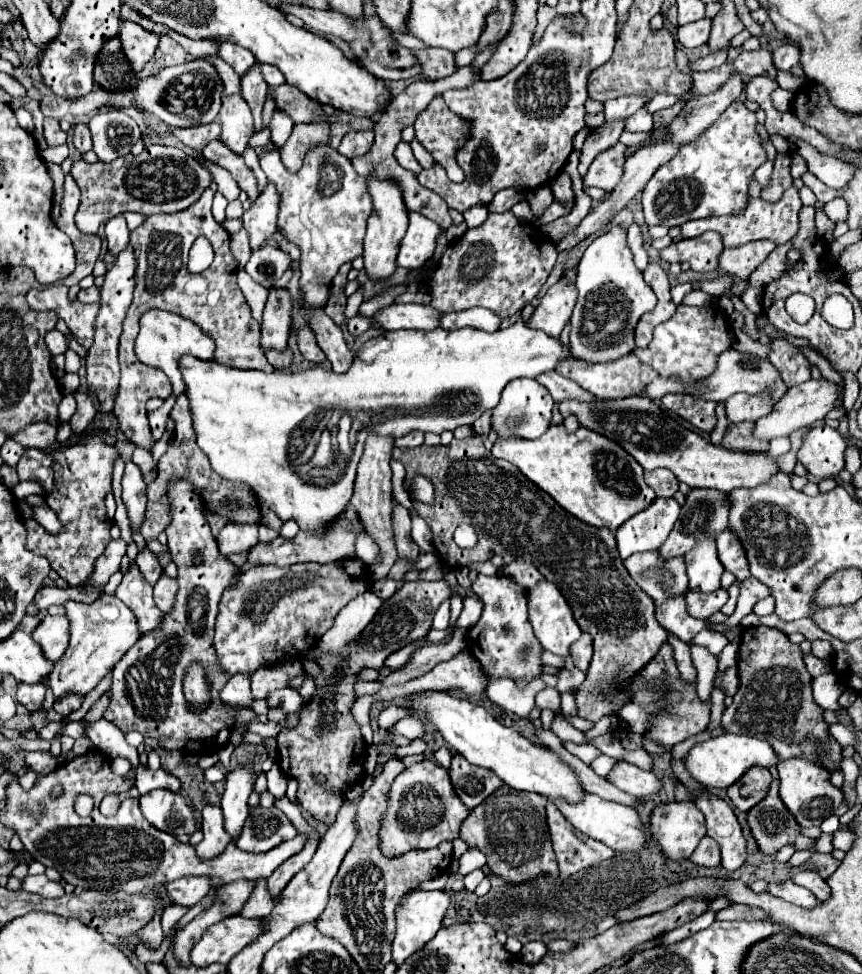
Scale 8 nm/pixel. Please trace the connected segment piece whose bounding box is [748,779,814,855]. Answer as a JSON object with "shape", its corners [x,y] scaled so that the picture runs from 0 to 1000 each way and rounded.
{"shape":[[[903,800],[896,802],[889,820],[868,835],[868,845],[882,874],[889,878],[905,874],[910,868],[923,868],[926,872],[940,872],[944,868],[942,861],[928,857],[928,847],[907,826],[903,818]]]}

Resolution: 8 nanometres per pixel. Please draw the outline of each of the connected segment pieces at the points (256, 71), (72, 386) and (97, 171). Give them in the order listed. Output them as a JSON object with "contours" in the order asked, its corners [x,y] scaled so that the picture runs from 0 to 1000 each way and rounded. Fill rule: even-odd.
{"contours":[[[[295,67],[295,71],[290,71],[290,75],[285,75],[285,79],[281,79],[281,102],[290,108],[292,118],[295,118],[295,137],[304,134],[309,128],[304,124],[304,108],[306,108],[306,98],[309,98],[309,83],[302,77],[302,67]]],[[[77,383],[74,389],[70,391],[70,395],[72,395],[74,403],[86,403],[86,401],[90,399],[90,395],[93,395],[93,387],[90,387],[90,383]]],[[[174,149],[162,159],[137,161],[130,167],[100,167],[88,165],[81,180],[95,196],[93,215],[88,219],[88,231],[95,239],[111,239],[125,225],[146,217],[179,221],[179,219],[206,219],[218,215],[244,192],[244,178],[213,155],[190,149]]]]}

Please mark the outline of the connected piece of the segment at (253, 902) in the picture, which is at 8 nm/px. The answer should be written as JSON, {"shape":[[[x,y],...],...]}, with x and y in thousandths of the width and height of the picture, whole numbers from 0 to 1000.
{"shape":[[[299,902],[295,919],[290,919],[290,925],[281,933],[281,941],[285,941],[285,944],[309,941],[313,937],[313,933],[318,933],[320,927],[323,927],[323,923],[316,923],[309,913],[309,902]]]}

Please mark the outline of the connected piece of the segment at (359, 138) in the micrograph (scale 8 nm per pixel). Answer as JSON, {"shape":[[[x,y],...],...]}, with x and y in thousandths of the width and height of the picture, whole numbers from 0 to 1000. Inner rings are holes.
{"shape":[[[406,134],[399,139],[392,155],[406,163],[418,161],[418,159],[427,157],[427,153],[432,151],[432,145],[434,145],[432,134]]]}

